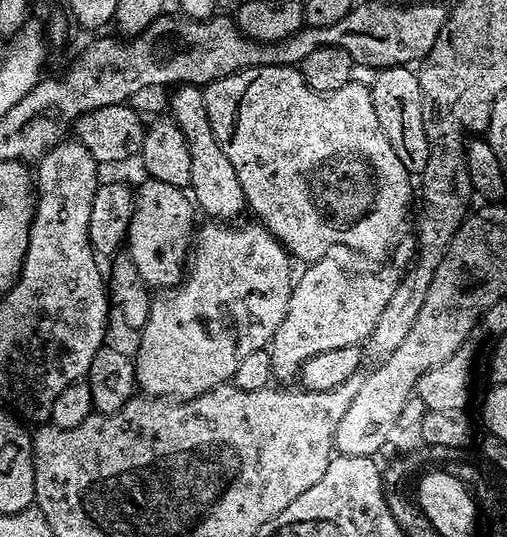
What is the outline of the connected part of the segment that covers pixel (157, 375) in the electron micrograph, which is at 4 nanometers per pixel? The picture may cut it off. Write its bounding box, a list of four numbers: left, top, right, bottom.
[134,220,294,400]

